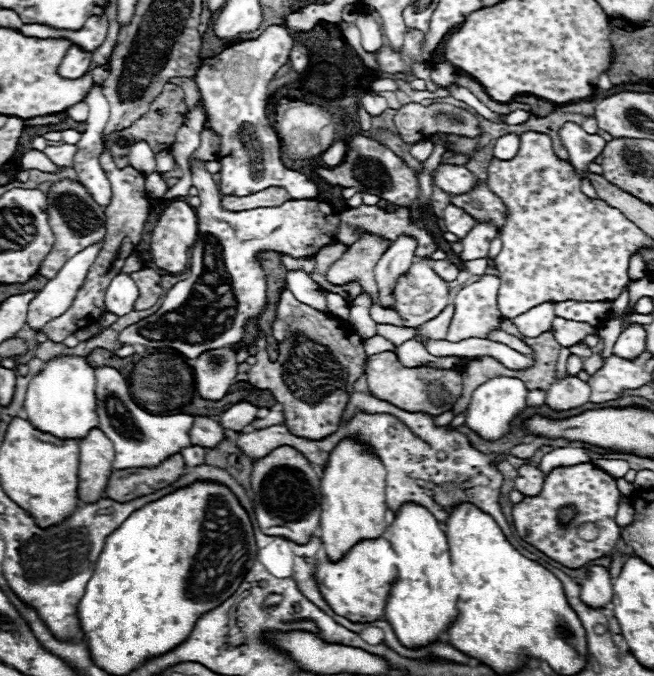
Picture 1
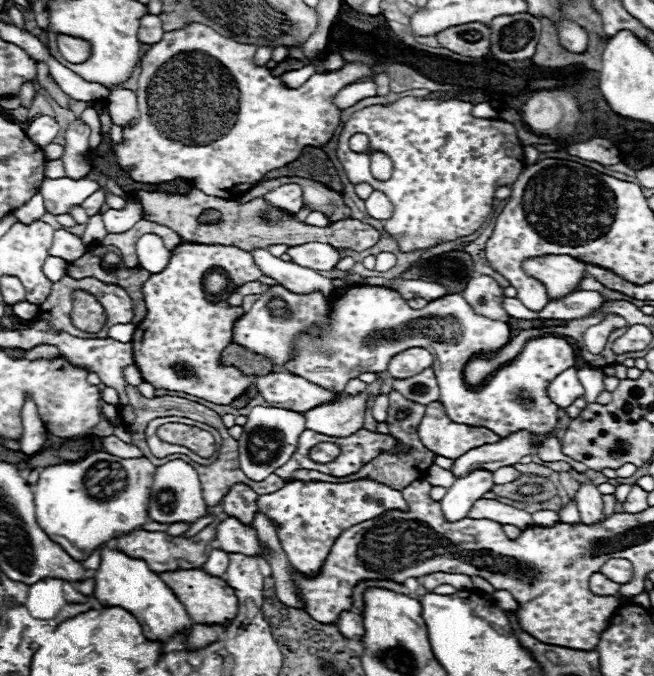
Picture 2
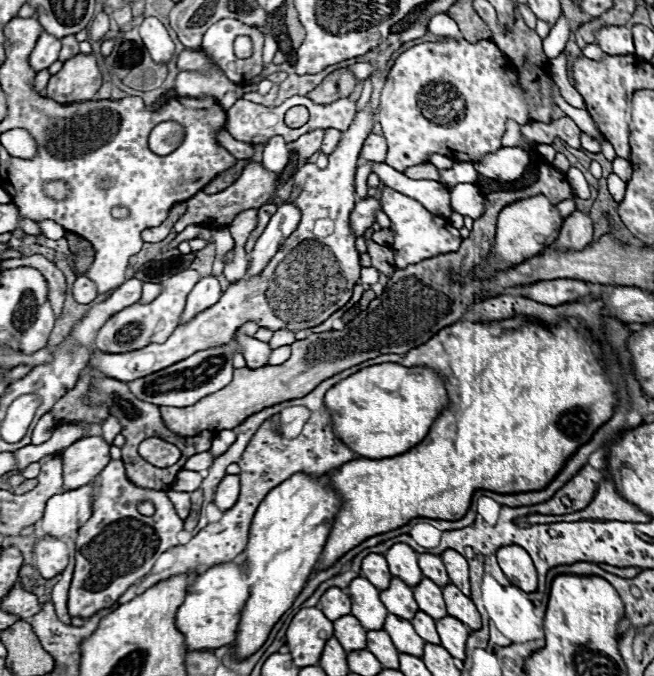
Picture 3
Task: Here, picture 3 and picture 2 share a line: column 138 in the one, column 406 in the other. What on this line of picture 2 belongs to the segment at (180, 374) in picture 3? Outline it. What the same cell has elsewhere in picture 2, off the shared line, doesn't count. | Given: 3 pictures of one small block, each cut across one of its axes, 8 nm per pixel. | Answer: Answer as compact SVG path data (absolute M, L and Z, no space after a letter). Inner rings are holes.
M426 368L424 372L412 378L404 378L404 380L394 378L392 388L400 392L406 400L412 400L424 406L438 400L438 382L436 382L436 374L432 368Z

